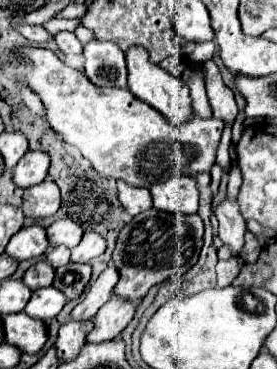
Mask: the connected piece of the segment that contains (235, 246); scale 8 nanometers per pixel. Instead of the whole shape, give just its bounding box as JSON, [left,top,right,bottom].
[215,198,247,258]

